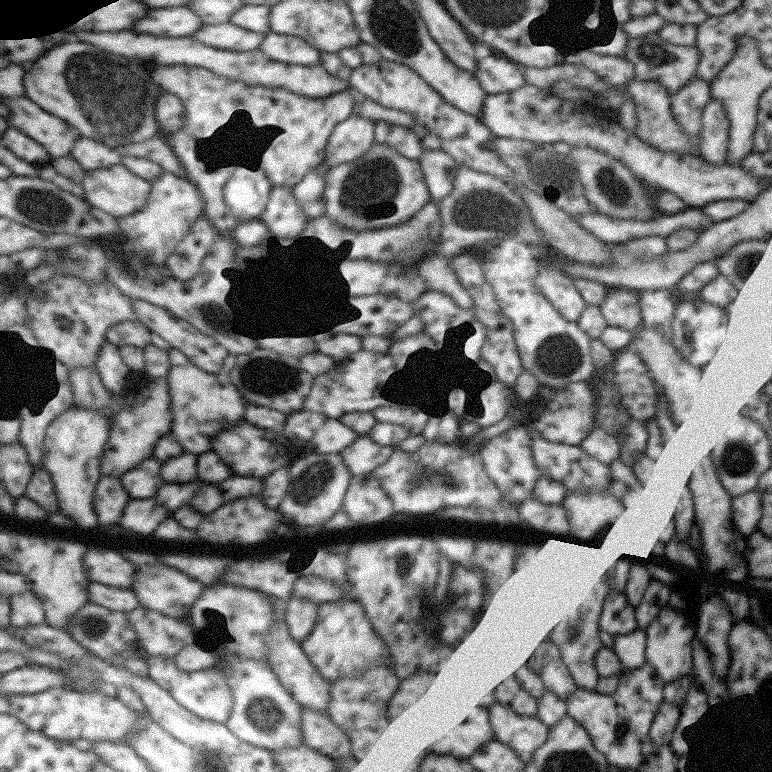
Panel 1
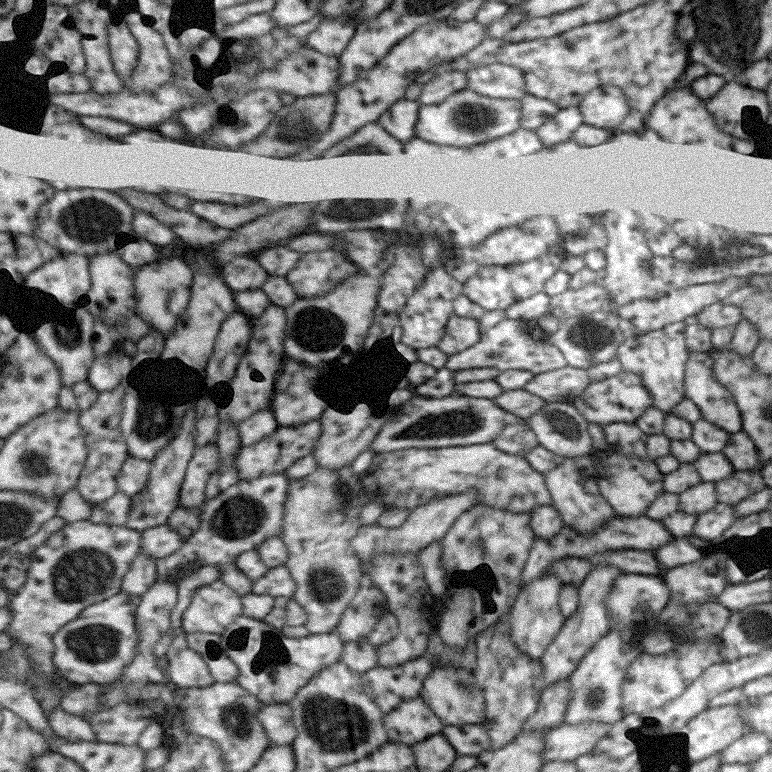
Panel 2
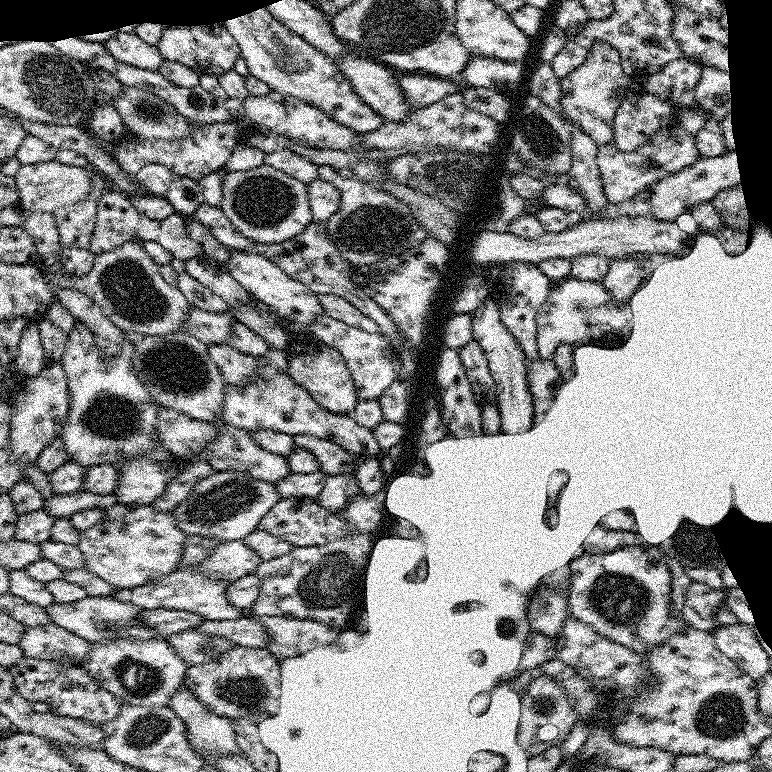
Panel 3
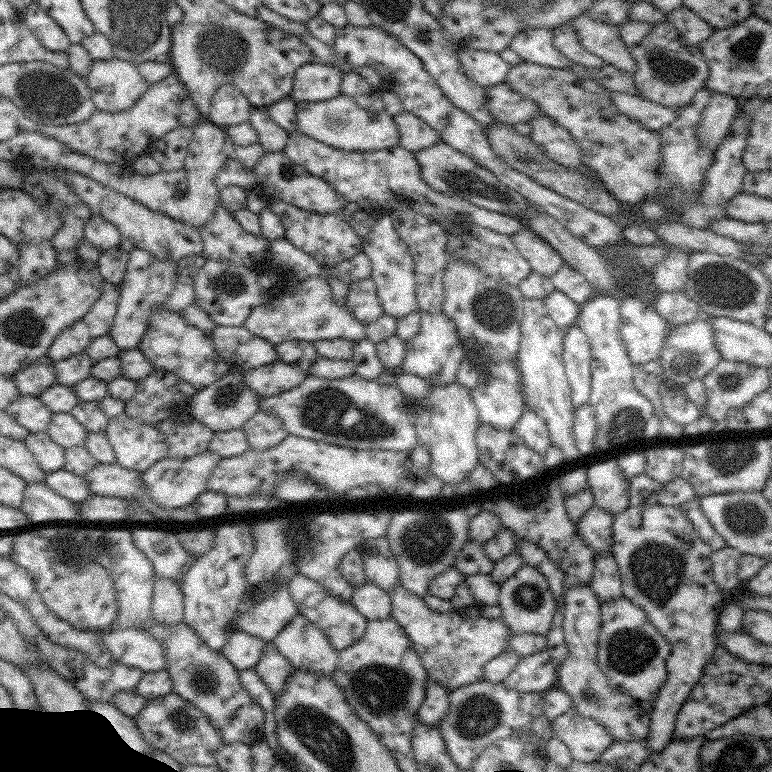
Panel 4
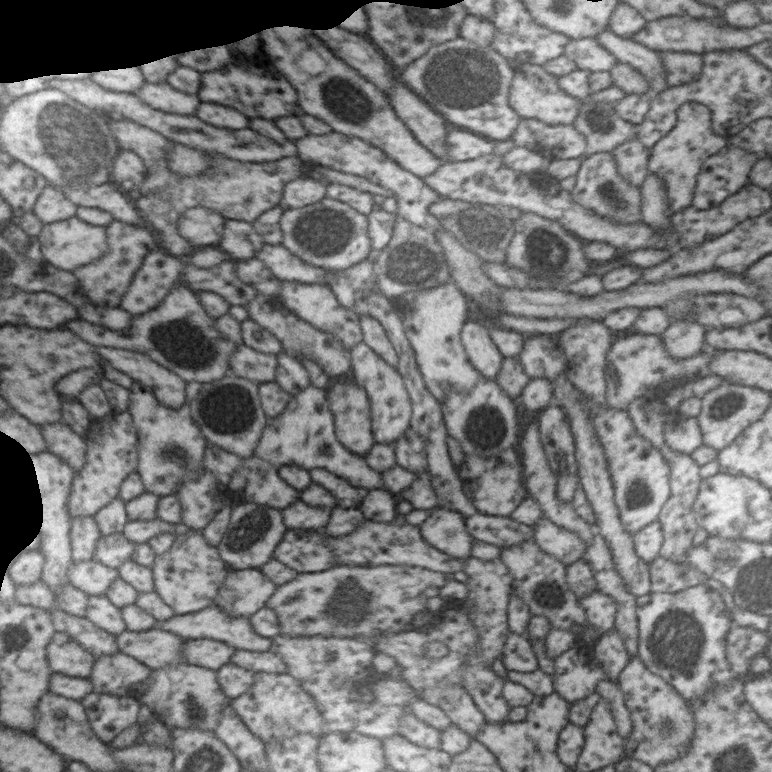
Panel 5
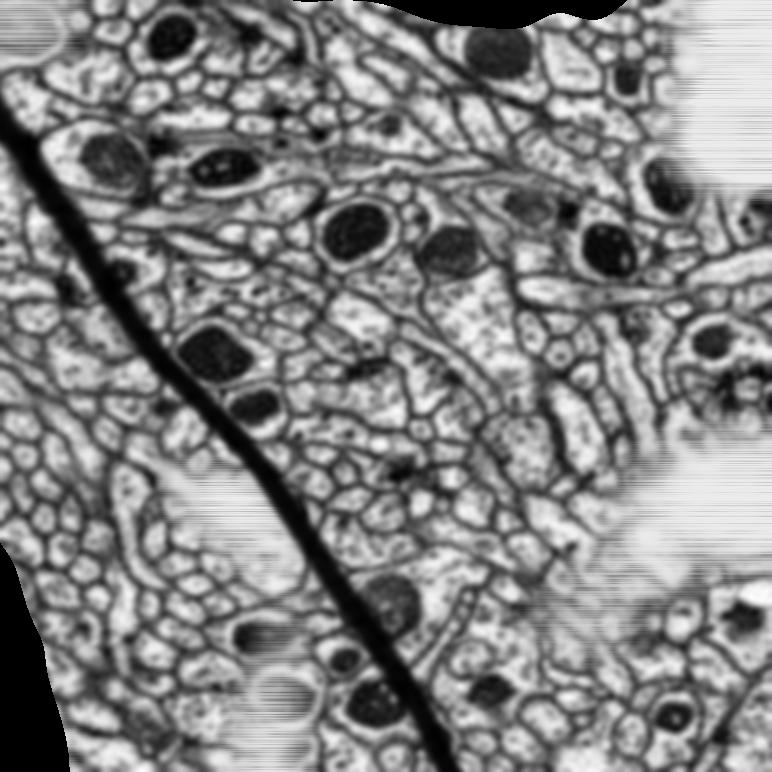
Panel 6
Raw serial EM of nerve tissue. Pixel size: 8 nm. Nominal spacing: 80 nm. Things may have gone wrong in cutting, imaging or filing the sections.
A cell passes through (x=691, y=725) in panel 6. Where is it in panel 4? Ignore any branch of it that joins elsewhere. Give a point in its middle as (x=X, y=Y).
(x=537, y=673)

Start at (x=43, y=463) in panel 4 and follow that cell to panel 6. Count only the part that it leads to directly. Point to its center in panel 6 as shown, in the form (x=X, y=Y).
(x=188, y=609)

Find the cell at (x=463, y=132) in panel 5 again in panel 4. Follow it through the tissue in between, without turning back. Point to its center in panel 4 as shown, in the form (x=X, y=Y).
(x=485, y=68)

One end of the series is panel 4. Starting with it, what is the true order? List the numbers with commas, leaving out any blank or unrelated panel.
4, 2, 1, 5, 3, 6

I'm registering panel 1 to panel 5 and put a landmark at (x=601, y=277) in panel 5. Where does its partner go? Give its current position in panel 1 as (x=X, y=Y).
(x=673, y=232)

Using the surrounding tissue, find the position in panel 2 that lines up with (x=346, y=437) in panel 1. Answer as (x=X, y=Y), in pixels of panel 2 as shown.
(x=528, y=388)

